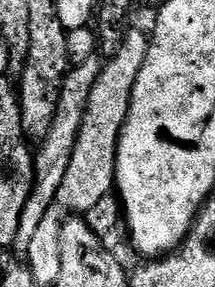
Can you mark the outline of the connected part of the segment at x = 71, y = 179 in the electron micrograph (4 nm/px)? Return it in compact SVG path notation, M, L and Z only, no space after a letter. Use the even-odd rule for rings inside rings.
M129 29L127 33L125 33L124 40L120 43L116 55L107 59L107 61L101 65L98 80L90 92L90 104L86 104L86 116L82 116L82 128L78 132L78 144L74 144L74 156L70 160L70 169L66 171L66 180L62 180L62 188L56 197L56 206L59 207L59 209L72 210L68 212L71 212L76 216L84 216L87 215L90 208L94 208L94 204L98 204L98 200L102 200L102 196L113 193L116 184L116 153L118 152L118 144L120 143L120 133L126 124L126 116L130 112L130 100L132 99L132 93L134 92L134 84L138 84L138 72L142 72L142 64L146 64L146 52L148 51L149 41L149 35L145 33L145 31L143 34L140 30Z

